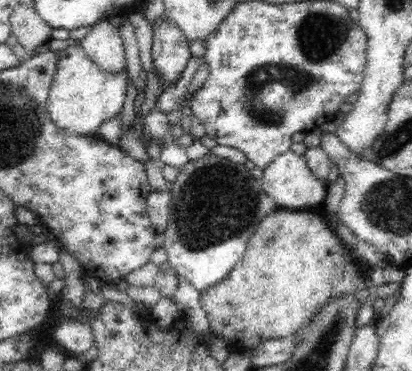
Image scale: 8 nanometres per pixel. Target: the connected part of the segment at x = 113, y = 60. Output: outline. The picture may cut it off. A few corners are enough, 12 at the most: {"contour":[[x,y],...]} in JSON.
{"contour":[[109,17],[80,39],[105,73],[128,73],[124,41]]}

